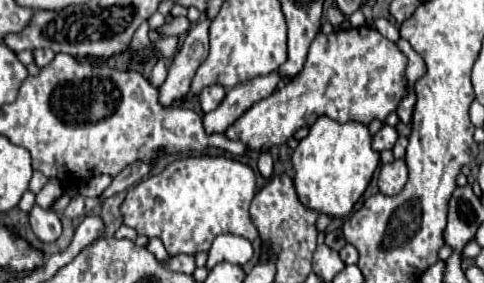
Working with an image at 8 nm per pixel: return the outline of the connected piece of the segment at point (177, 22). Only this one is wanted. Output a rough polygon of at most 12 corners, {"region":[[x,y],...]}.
{"region":[[174,17],[158,27],[158,35],[182,35],[190,29],[188,17]]}

